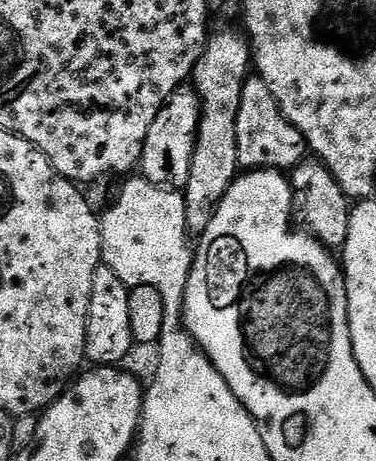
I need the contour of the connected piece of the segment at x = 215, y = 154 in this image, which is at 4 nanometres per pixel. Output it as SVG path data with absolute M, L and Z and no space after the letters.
M241 29L238 30L218 30L215 34L213 31L206 39L206 47L202 49L192 75L192 89L201 100L201 120L188 184L183 187L182 195L185 200L186 230L194 240L207 230L220 200L227 194L240 170L236 149L236 119L240 108L240 92L244 92L244 84L252 66L252 47L247 35Z

